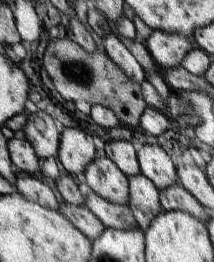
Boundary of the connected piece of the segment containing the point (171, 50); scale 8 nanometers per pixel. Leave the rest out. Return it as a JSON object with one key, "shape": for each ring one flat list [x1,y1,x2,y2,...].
{"shape":[[153,31,144,42,153,61,162,68,174,69,181,66,182,60,193,50,194,42,178,34]]}

